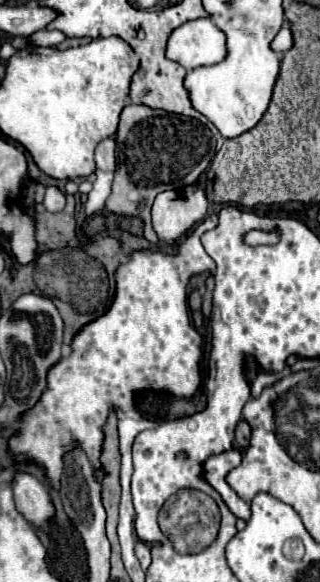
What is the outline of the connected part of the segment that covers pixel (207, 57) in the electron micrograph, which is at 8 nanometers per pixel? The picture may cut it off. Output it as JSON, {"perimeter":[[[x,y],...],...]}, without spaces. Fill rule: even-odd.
{"perimeter":[[[211,17],[187,21],[171,33],[167,57],[187,71],[201,65],[217,65],[227,57],[227,37]]]}

